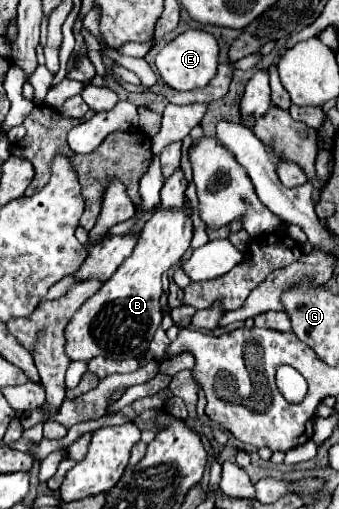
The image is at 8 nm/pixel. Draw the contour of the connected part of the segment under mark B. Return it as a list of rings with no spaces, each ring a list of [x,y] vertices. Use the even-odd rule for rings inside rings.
[[[187,205],[157,209],[151,219],[141,229],[141,237],[133,253],[121,263],[121,267],[111,275],[103,287],[83,303],[83,307],[73,315],[67,325],[65,337],[67,355],[75,359],[89,361],[97,355],[111,359],[131,359],[141,357],[153,339],[163,313],[159,307],[161,297],[161,275],[189,249],[193,239],[193,221],[187,213]]]

